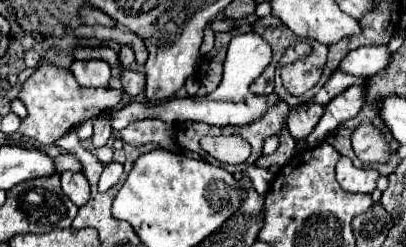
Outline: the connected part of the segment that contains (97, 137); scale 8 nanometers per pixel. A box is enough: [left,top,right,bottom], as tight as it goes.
[91,117,111,149]

